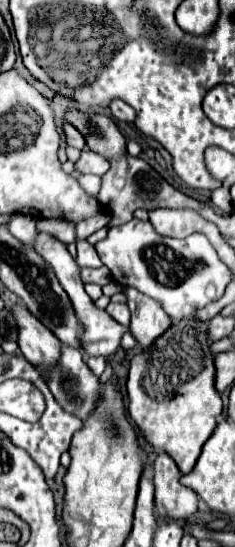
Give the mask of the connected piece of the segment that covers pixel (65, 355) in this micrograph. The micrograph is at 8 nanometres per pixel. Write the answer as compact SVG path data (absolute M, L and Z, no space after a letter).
M63 346L59 364L51 376L47 376L49 390L55 400L69 412L85 420L95 408L99 396L99 378L83 362L83 354L77 348Z

